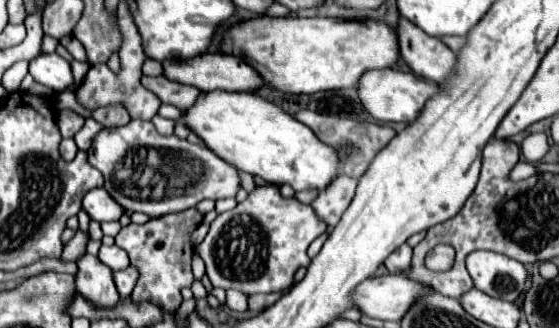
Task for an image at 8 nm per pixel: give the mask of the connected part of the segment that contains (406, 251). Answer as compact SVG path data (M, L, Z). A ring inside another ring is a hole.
M403 244L399 246L387 260L385 260L385 266L391 274L401 274L409 268L411 264L411 246L409 244Z

